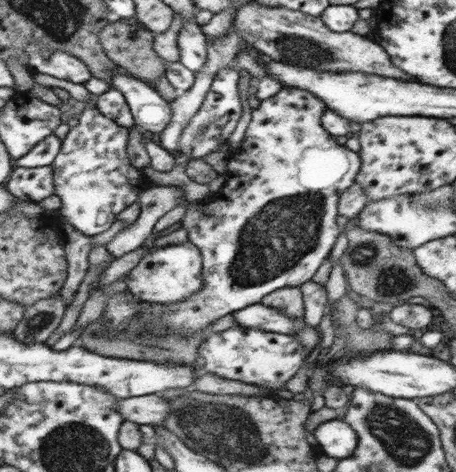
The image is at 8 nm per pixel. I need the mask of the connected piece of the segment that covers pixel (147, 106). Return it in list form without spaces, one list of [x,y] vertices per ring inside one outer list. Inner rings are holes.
[[[124,70],[113,71],[111,83],[123,93],[137,126],[152,133],[162,133],[168,127],[173,114],[171,105],[154,87]]]

